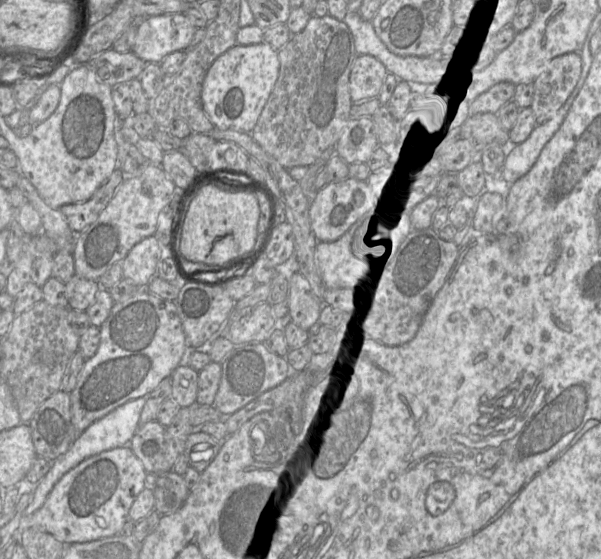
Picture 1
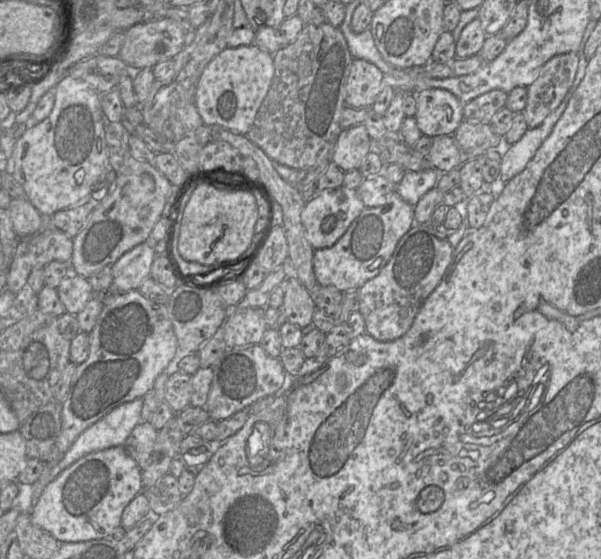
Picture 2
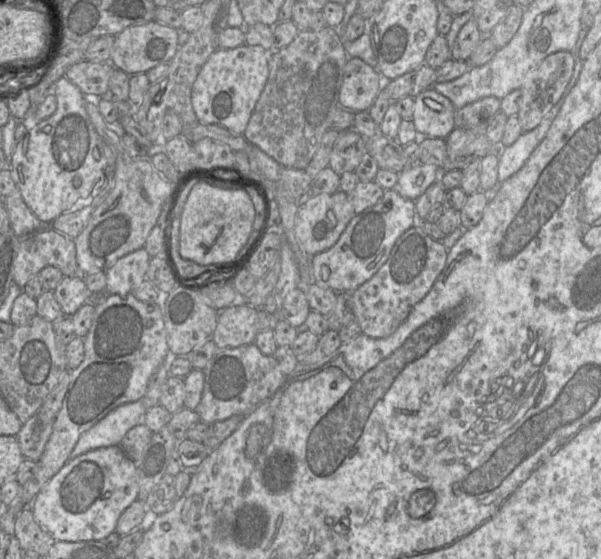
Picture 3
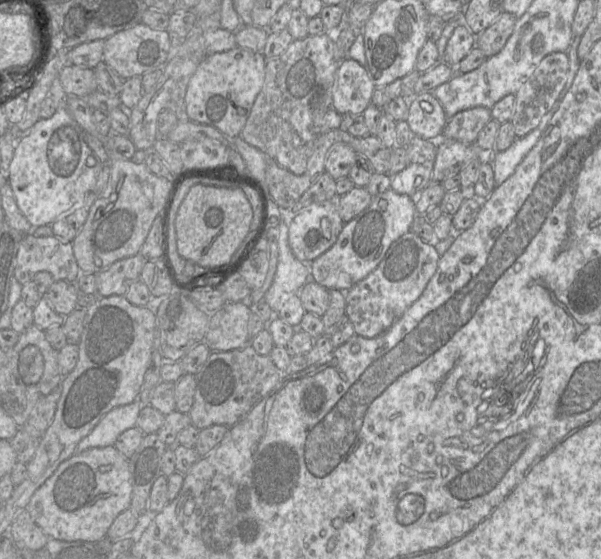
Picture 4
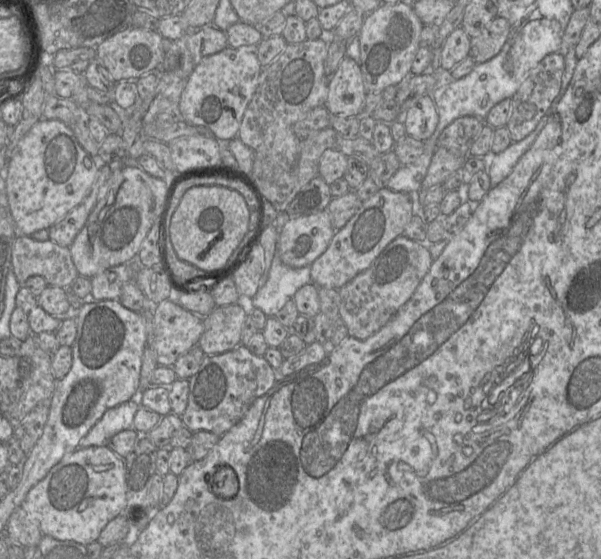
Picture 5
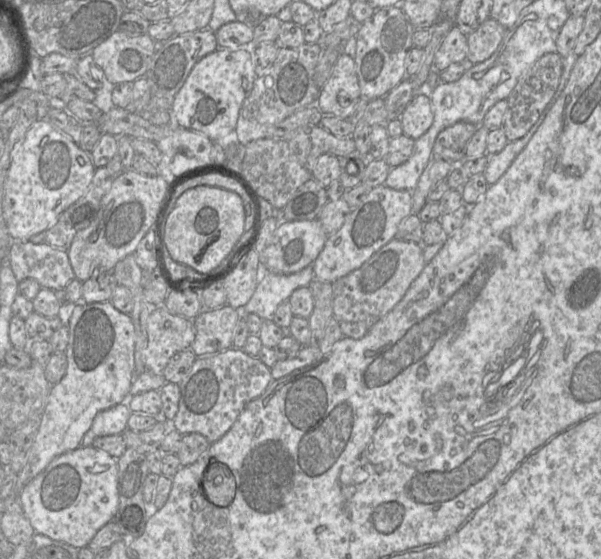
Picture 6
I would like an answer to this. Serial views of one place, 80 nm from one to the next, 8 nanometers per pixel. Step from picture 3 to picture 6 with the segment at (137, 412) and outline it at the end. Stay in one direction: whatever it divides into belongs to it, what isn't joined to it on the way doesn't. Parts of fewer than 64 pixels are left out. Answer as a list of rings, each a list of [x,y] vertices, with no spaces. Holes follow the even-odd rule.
[[[126,402],[99,412],[90,429],[85,433],[80,446],[92,446],[93,441],[98,437],[122,434],[128,429],[128,419],[131,414],[132,411]]]

